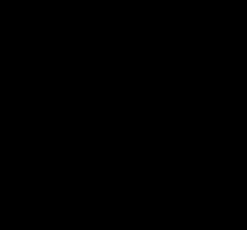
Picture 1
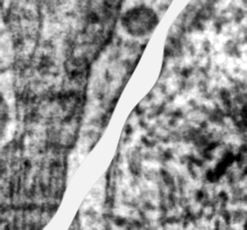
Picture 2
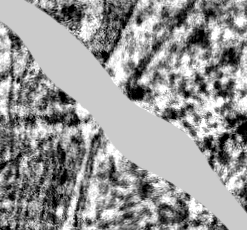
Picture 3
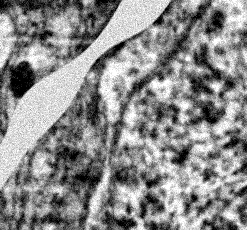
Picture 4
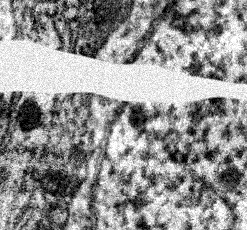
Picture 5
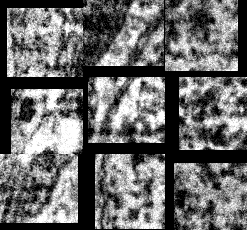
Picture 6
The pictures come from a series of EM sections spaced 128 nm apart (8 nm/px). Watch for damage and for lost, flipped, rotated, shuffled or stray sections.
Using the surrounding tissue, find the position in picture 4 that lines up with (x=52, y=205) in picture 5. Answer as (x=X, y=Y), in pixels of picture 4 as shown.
(x=61, y=209)

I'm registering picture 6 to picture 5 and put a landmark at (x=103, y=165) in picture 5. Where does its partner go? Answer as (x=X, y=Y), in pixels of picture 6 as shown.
(x=108, y=134)

